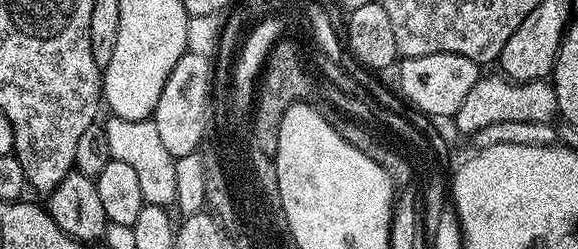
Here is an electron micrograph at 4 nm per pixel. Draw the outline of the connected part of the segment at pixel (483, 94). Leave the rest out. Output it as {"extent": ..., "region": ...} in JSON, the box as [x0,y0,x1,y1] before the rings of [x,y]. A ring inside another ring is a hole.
{"extent":[455,74,557,134],"region":[[[494,74],[482,75],[475,86],[471,86],[467,98],[463,98],[463,106],[459,106],[455,123],[459,131],[472,134],[495,122],[550,122],[557,115],[555,90],[548,79],[528,80],[519,84],[515,80]]]}

